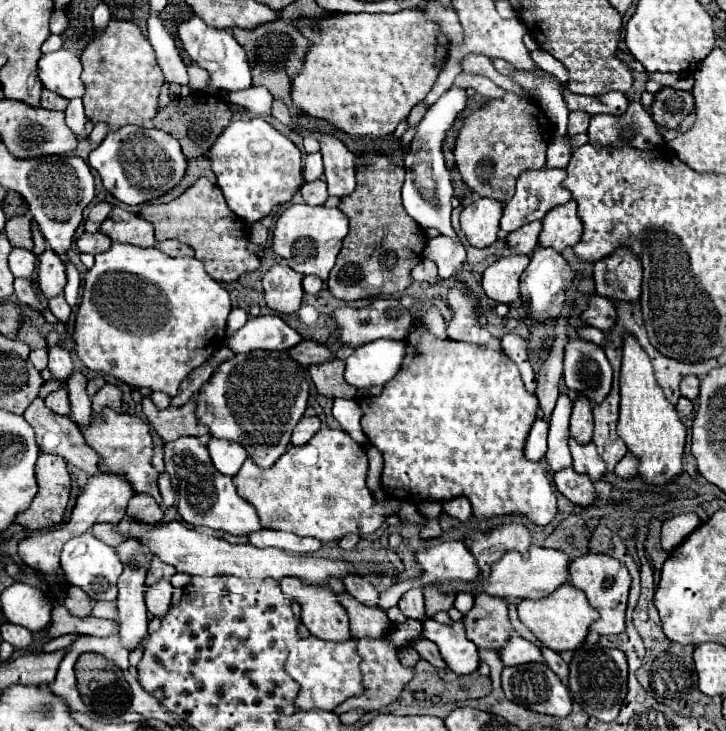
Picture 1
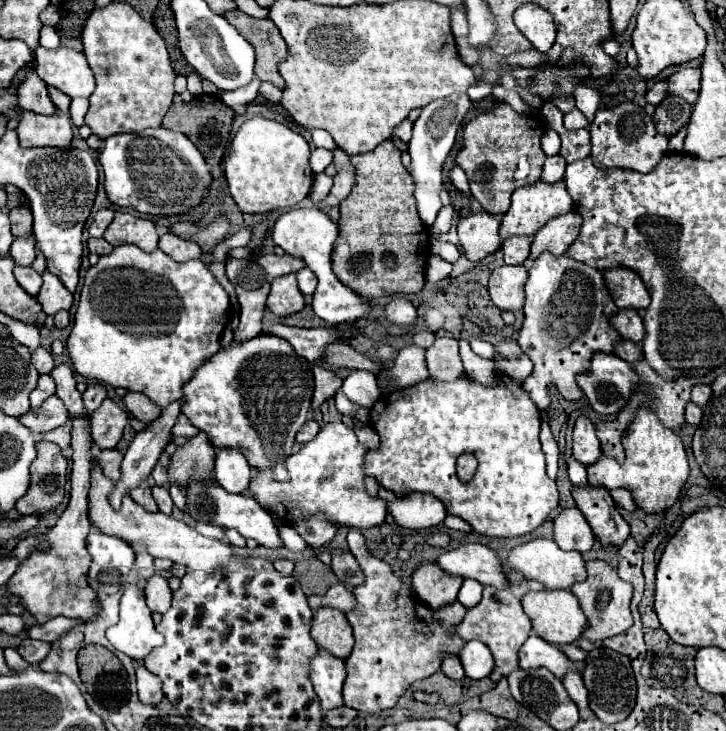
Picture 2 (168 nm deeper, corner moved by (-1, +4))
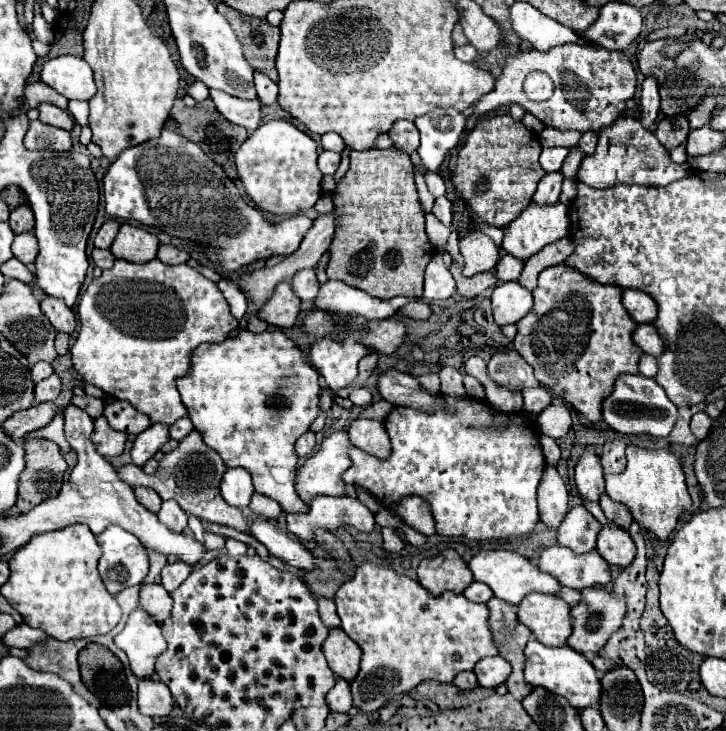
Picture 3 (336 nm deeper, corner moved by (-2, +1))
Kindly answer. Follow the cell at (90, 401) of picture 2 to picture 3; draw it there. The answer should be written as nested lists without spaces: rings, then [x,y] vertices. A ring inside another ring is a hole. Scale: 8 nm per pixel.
[[[74,395],[70,401],[72,401],[74,407],[86,411],[92,419],[98,419],[98,417],[102,415],[102,411],[104,411],[104,403],[102,403],[102,399],[96,399],[96,397],[88,397],[88,395],[76,397],[76,395]]]

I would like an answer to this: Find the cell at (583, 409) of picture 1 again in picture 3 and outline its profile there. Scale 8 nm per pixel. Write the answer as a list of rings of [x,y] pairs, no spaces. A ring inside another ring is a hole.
[[[588,447],[580,457],[574,481],[582,499],[598,503],[600,495],[604,493],[604,473],[600,471],[600,457],[592,451],[592,447]]]

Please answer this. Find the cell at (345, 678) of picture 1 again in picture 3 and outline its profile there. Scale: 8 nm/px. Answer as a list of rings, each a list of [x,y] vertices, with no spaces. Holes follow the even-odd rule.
[[[338,677],[338,683],[332,687],[332,691],[326,695],[330,711],[348,713],[352,709],[352,697],[350,697],[350,685]]]

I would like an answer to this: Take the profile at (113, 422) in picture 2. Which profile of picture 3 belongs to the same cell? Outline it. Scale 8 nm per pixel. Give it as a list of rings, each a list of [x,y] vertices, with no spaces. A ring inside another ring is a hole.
[[[98,417],[94,421],[94,433],[90,437],[90,441],[94,443],[96,451],[102,457],[118,457],[124,453],[124,445],[126,445],[126,433],[110,429],[108,421],[104,417]]]

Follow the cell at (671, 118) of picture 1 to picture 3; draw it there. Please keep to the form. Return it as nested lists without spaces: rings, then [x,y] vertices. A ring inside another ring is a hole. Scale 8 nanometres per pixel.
[[[676,115],[676,117],[664,117],[660,123],[658,123],[658,129],[656,129],[656,137],[658,141],[670,151],[678,145],[684,145],[686,139],[688,139],[688,133],[690,133],[690,127],[688,127],[688,119],[684,115]]]

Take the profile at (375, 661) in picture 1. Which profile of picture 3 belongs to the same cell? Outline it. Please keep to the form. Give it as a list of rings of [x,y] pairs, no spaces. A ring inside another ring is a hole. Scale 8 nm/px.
[[[362,563],[356,569],[356,575],[346,581],[336,597],[338,615],[342,619],[342,629],[356,641],[362,649],[362,665],[358,677],[350,683],[354,707],[360,711],[376,711],[388,703],[394,695],[408,693],[418,683],[434,679],[440,683],[452,683],[452,679],[462,671],[472,671],[474,665],[490,655],[498,655],[492,631],[488,625],[488,605],[468,601],[464,595],[444,591],[442,595],[428,593],[418,581],[398,575],[390,567],[376,563]]]

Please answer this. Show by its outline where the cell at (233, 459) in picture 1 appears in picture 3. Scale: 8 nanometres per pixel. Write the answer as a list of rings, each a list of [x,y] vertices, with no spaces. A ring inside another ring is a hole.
[[[240,467],[228,469],[222,477],[220,491],[222,491],[222,497],[226,499],[228,505],[238,507],[238,509],[246,509],[250,505],[252,493],[254,493],[252,477],[248,475],[248,471],[244,471]]]

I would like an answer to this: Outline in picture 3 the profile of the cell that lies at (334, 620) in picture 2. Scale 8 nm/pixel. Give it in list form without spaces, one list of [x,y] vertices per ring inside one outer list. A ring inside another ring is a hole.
[[[330,629],[330,635],[324,641],[322,649],[330,669],[344,681],[352,683],[360,671],[360,647],[342,629]]]

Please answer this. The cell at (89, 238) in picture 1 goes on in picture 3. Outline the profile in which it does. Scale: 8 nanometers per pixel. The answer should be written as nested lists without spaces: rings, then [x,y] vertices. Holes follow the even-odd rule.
[[[94,249],[92,251],[92,261],[96,263],[96,267],[100,269],[110,269],[114,265],[114,255],[110,251],[100,251],[100,249]]]

